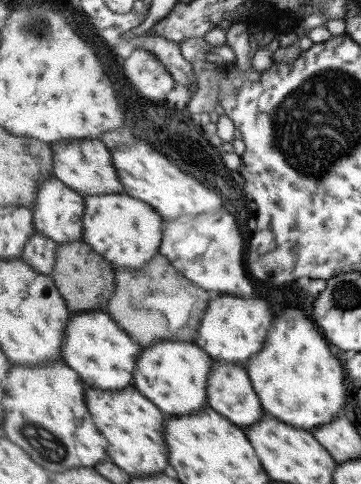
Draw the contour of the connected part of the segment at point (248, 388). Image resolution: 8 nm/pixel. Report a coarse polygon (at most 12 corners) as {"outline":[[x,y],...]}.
{"outline":[[215,358],[208,401],[244,431],[265,417],[247,369]]}

